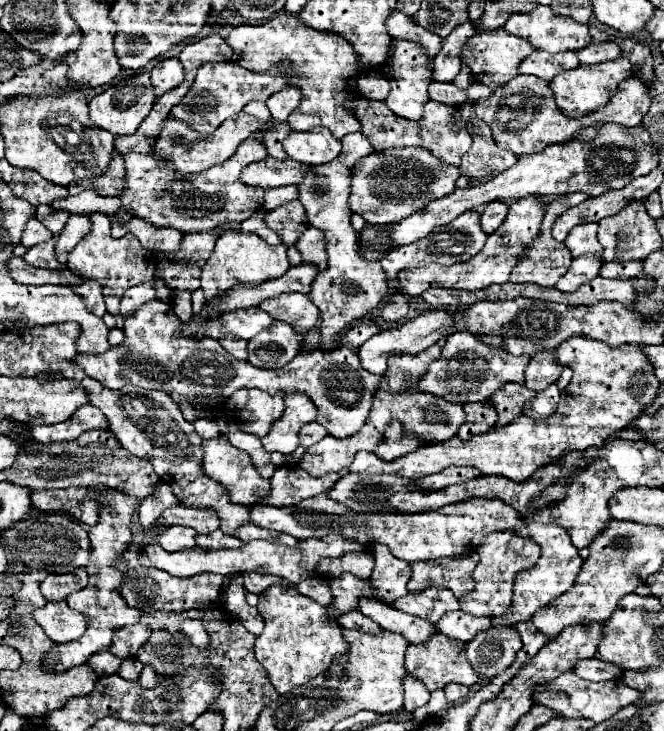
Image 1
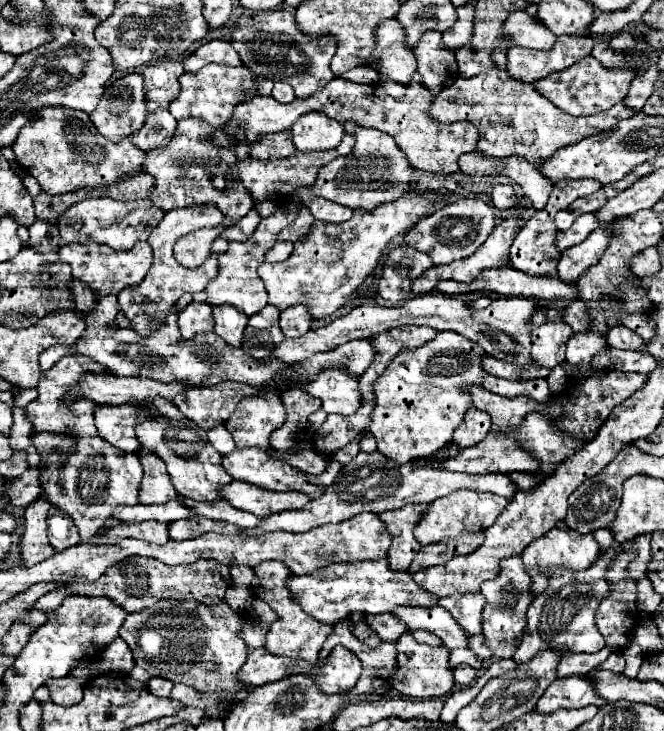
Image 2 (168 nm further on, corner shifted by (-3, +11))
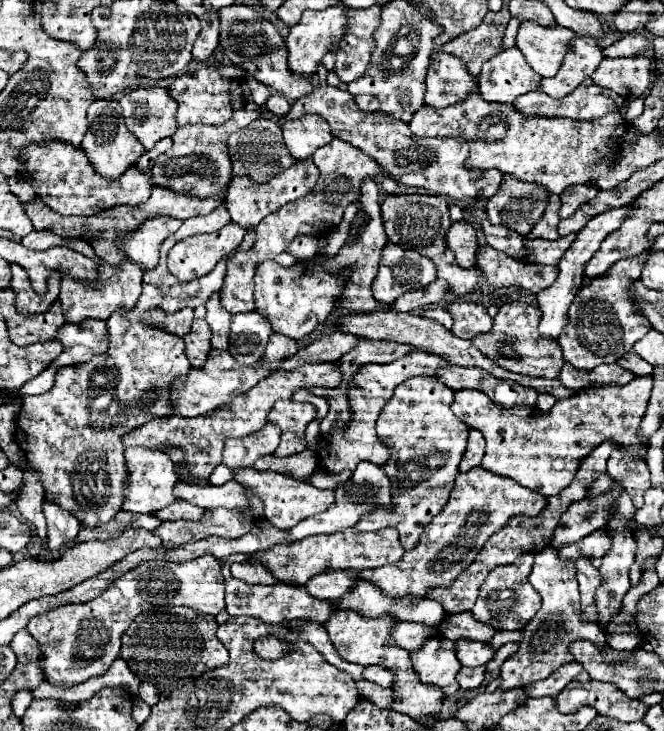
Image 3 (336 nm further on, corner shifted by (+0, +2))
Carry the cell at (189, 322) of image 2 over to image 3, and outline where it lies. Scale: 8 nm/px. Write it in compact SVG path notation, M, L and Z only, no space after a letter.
M194 320L190 332L184 336L186 356L194 366L202 366L210 352L210 326L206 320Z

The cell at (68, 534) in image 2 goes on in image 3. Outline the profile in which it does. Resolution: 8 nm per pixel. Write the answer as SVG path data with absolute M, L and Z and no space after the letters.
M44 504L44 516L46 516L46 522L48 522L48 550L50 552L60 552L66 544L72 544L80 532L80 524L78 520L54 506L54 504Z

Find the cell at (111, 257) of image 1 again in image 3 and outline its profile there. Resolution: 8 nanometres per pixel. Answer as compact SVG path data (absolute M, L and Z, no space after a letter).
M124 260L118 266L110 266L106 262L98 264L98 282L78 282L74 278L62 276L62 288L60 288L60 304L64 310L64 316L68 322L82 322L86 318L100 318L106 320L112 312L126 312L132 310L138 302L138 296L142 292L142 276L144 268Z

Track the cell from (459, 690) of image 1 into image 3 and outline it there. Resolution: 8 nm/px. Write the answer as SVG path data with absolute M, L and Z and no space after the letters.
M478 666L478 668L462 668L458 672L458 684L460 684L462 690L476 690L476 688L482 686L484 674L486 674L486 668L484 666Z

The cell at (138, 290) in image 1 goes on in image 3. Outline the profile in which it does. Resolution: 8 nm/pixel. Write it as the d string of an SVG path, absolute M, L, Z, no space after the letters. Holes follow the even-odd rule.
M224 204L214 208L206 216L194 216L190 220L184 220L182 226L178 228L178 232L174 232L172 236L168 236L162 242L158 266L144 274L144 286L142 286L142 296L138 300L138 306L134 306L134 310L128 310L124 314L112 314L108 318L108 332L110 332L108 352L102 356L94 356L90 362L84 362L84 364L58 368L54 386L48 392L40 394L40 396L22 396L22 410L18 414L18 432L16 432L18 446L24 450L30 470L34 470L34 474L38 474L38 478L44 486L46 500L56 502L58 506L62 506L64 510L74 514L82 526L94 528L98 524L106 524L122 510L122 498L126 494L128 478L126 478L124 446L120 442L120 436L146 424L152 418L170 416L172 408L170 408L168 384L178 376L184 378L190 370L190 362L184 356L184 340L180 336L170 336L168 332L142 322L142 314L146 314L148 310L156 310L156 308L162 308L164 314L174 314L174 312L182 310L184 306L202 306L208 302L208 298L214 292L218 292L222 288L226 270L212 270L210 274L202 276L200 280L192 280L192 282L176 280L166 270L168 250L182 238L194 236L198 232L216 232L228 222L230 222L230 214ZM170 278L174 278L174 282L178 282L178 294L174 294L174 286L170 286ZM186 286L190 286L190 290L194 290L194 294L190 294L190 298L186 298L186 294L182 294L182 290L186 290Z

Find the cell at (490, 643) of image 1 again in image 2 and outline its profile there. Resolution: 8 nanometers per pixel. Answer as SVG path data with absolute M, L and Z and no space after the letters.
M519 555L503 559L499 577L481 585L480 592L486 600L483 609L483 635L487 637L487 645L489 649L493 649L495 657L509 657L509 653L513 653L513 645L517 645L517 637L521 637L521 633L525 631L527 607L533 601L533 595L529 593L531 585L533 583Z

